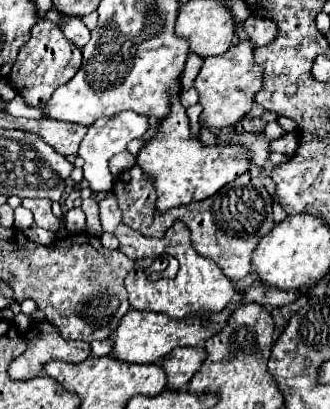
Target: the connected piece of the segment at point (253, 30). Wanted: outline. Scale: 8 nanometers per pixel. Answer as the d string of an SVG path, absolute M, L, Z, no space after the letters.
M248 17L244 21L244 31L248 37L254 37L256 45L266 45L270 41L274 41L274 37L278 35L276 23L264 19L264 17Z

